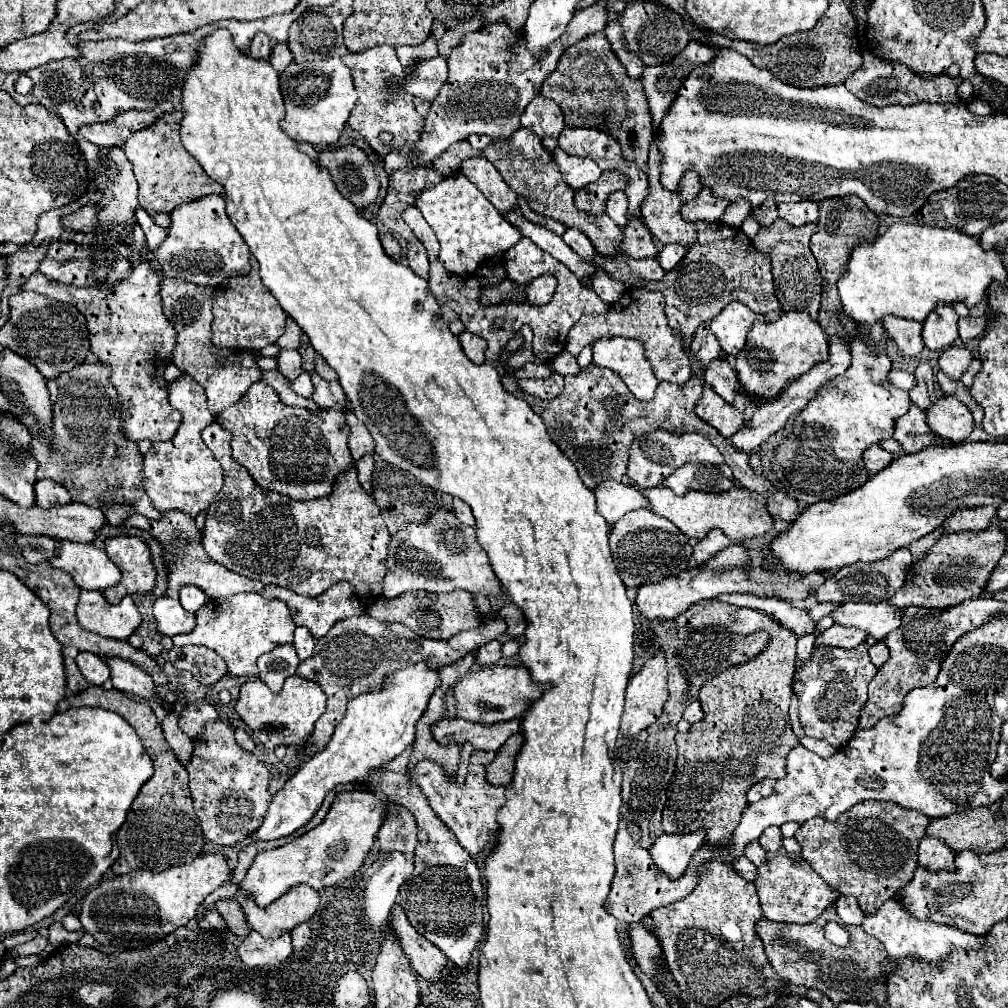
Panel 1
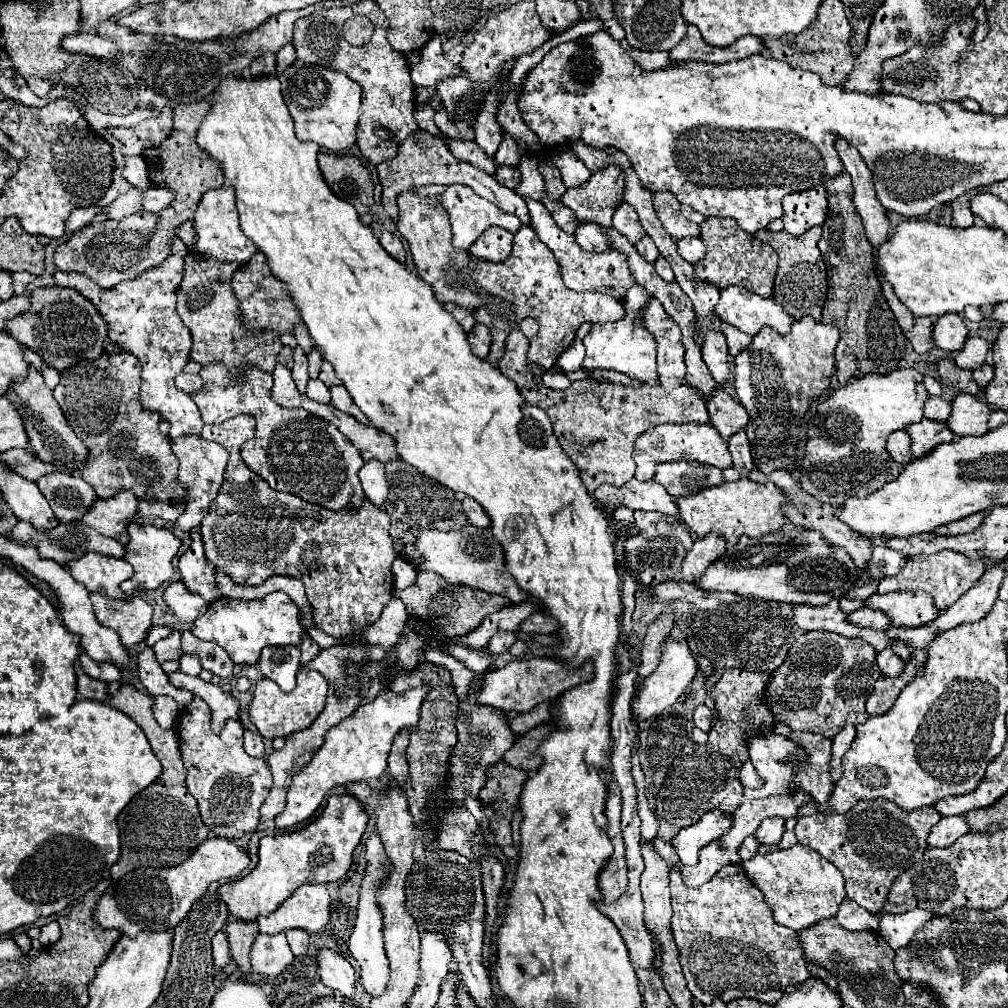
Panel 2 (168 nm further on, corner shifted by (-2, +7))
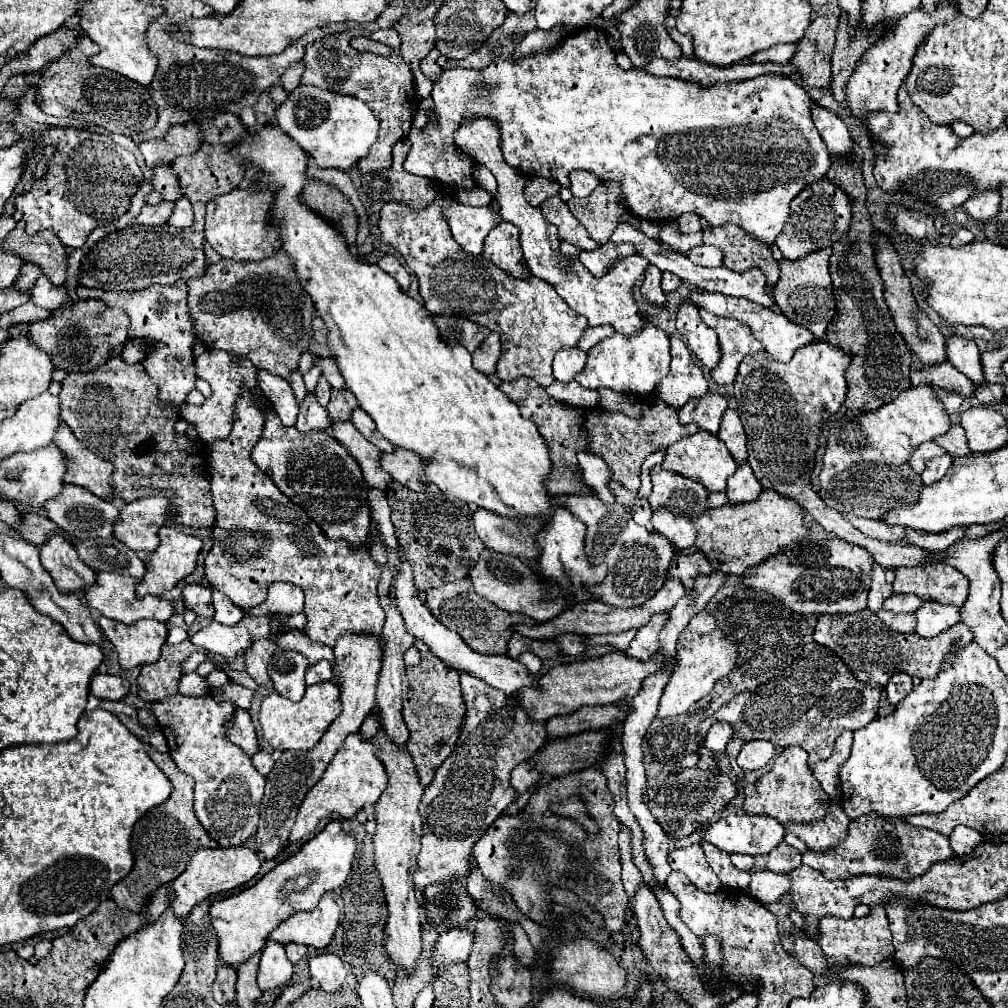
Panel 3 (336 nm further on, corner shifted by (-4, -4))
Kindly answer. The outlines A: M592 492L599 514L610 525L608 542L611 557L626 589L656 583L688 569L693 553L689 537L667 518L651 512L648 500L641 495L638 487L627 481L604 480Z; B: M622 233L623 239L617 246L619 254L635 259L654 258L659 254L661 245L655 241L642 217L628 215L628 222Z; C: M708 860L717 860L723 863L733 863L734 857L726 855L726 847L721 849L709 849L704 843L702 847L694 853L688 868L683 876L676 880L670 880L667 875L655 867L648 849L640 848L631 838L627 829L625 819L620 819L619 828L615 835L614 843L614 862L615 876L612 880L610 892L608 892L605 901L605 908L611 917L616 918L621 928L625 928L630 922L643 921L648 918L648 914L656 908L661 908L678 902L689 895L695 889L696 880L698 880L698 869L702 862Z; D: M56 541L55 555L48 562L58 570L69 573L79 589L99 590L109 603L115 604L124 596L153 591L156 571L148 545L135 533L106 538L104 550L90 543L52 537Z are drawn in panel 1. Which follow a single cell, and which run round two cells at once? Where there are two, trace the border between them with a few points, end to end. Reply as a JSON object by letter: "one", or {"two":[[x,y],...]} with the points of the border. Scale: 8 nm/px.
{"A":{"two":[[647,508],[638,507],[630,509],[614,523],[609,524]]},"B":"one","C":"one","D":{"two":[[104,548],[104,552],[120,572],[120,579],[102,591]]}}

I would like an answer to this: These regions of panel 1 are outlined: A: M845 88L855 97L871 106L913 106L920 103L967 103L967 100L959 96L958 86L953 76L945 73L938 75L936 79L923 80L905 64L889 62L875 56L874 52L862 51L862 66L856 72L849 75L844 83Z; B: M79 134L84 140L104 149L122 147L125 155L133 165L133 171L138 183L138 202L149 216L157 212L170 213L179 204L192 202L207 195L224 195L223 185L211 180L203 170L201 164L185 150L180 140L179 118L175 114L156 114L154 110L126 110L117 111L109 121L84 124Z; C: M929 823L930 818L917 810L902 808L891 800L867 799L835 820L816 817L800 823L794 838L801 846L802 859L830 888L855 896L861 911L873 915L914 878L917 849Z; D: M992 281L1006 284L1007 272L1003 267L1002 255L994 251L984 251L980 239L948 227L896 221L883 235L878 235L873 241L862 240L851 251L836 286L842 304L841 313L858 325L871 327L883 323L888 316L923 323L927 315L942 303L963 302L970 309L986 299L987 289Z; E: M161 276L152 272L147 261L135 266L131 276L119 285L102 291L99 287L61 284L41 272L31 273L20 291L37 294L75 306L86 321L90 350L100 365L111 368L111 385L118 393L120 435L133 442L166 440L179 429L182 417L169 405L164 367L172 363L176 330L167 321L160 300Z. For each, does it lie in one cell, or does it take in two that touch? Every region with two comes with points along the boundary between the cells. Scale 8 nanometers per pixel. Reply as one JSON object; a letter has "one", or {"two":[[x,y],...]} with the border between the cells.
{"A":"one","B":{"two":[[159,115],[147,127],[140,127],[136,130],[121,146]]},"C":"one","D":"one","E":"one"}

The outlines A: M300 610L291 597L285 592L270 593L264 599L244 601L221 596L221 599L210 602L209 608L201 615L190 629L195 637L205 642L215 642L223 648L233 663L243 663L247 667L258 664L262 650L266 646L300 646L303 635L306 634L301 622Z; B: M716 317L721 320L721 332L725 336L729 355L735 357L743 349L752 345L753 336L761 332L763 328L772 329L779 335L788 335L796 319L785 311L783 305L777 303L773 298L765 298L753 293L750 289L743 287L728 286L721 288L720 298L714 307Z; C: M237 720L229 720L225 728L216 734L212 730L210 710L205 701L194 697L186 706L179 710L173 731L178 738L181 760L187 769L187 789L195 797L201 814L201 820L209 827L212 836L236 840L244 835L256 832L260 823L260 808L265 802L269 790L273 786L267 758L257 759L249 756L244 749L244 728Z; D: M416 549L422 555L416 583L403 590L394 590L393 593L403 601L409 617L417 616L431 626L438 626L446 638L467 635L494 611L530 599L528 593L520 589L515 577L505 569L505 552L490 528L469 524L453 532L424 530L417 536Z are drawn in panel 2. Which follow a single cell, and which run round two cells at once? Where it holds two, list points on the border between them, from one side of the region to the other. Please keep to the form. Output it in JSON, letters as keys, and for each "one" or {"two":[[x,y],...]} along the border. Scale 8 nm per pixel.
{"A":"one","B":{"two":[[721,320],[725,320],[752,336]]},"C":"one","D":{"two":[[418,570],[432,570],[452,583],[500,594],[513,603]]}}

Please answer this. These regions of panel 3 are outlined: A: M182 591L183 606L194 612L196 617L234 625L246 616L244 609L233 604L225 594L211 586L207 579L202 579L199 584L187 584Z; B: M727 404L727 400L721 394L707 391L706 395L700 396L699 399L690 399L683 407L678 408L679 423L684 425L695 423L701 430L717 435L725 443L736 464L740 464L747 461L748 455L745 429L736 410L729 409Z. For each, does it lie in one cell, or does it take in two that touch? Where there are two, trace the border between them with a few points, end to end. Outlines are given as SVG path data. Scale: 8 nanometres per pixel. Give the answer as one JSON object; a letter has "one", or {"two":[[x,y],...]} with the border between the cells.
{"A":{"two":[[200,584],[210,591],[211,603],[214,609],[213,618]]},"B":{"two":[[727,407],[722,413],[716,434]]}}

